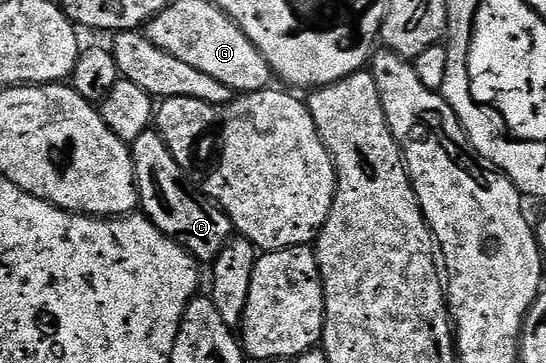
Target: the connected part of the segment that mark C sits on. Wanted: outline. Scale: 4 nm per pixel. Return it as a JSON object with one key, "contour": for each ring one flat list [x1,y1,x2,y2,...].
{"contour":[[152,129,141,133,135,143,130,144,131,156,135,162,135,184,139,187,139,206,142,214,175,240,197,261,213,261,233,238,231,218,202,190,191,184,192,176,173,161,173,153]]}

